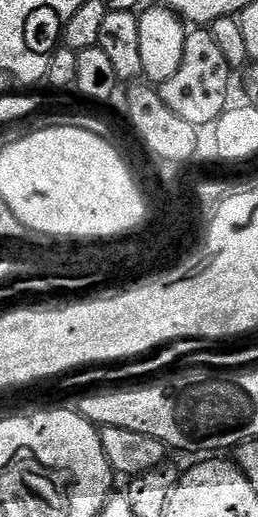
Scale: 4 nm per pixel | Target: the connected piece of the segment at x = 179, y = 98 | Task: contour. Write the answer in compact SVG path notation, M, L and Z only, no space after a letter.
M191 29L185 37L185 53L181 56L181 66L177 68L177 73L169 77L158 88L159 95L177 113L177 117L189 121L196 129L210 128L215 120L227 110L229 100L227 100L227 90L231 87L231 75L233 68L229 61L225 61L221 49L217 46L217 41L213 41L210 30Z

